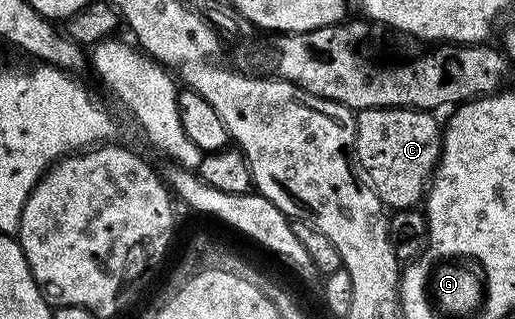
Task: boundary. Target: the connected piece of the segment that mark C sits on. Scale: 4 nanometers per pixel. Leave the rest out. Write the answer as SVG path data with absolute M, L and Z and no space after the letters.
M361 110L355 119L355 151L384 207L409 210L424 201L439 164L441 122L426 110Z

